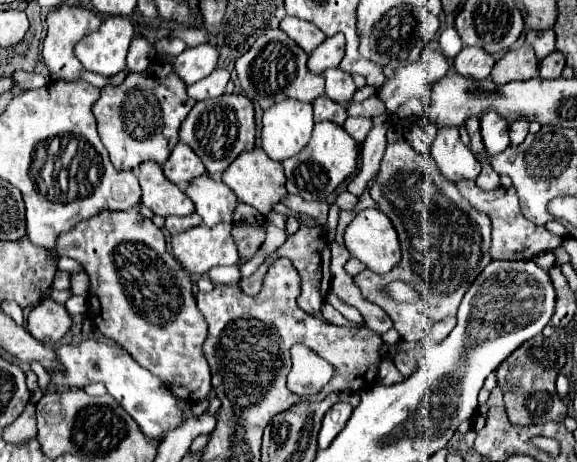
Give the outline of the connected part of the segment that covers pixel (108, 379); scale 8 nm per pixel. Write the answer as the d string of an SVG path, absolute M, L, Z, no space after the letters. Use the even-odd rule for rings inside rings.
M82 340L80 344L58 344L56 354L64 364L64 386L84 388L92 382L102 382L110 396L140 424L140 430L148 436L164 436L168 430L176 428L182 422L182 412L176 406L176 398L146 368L136 364L136 360L122 348L112 348L96 340Z

